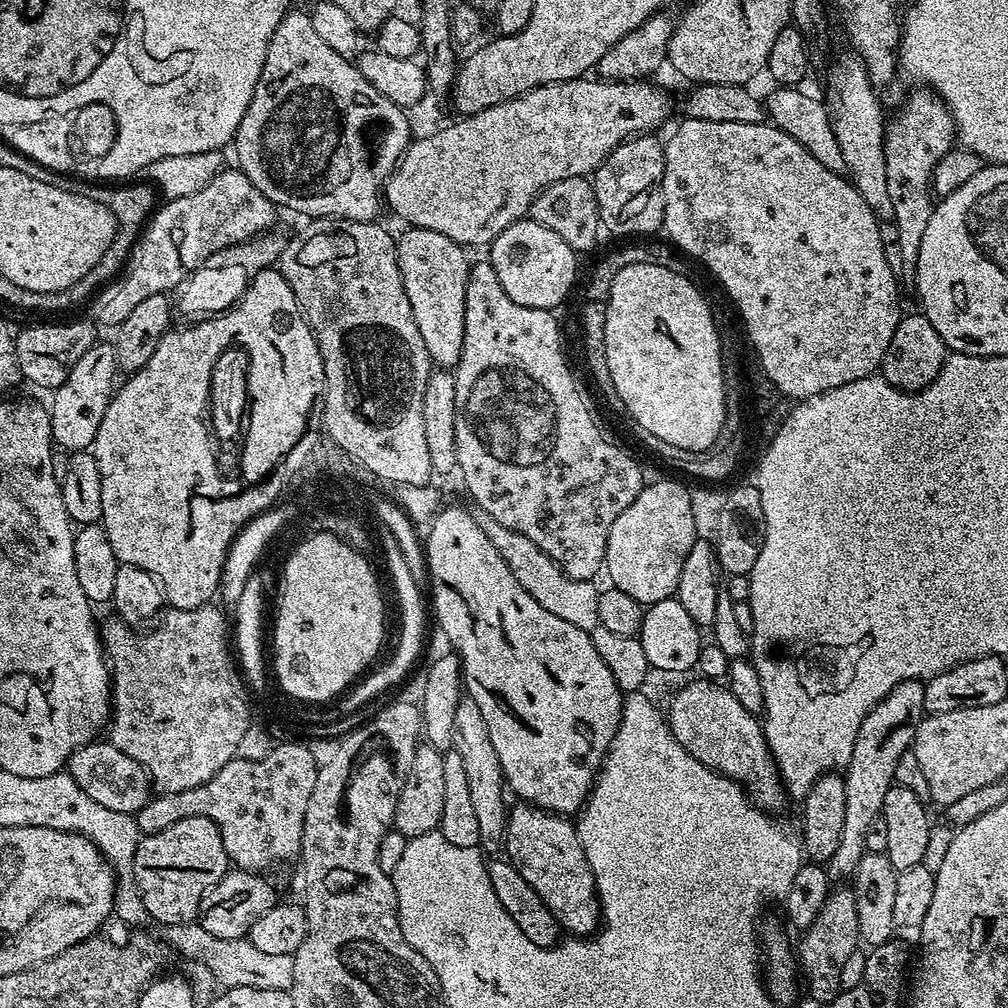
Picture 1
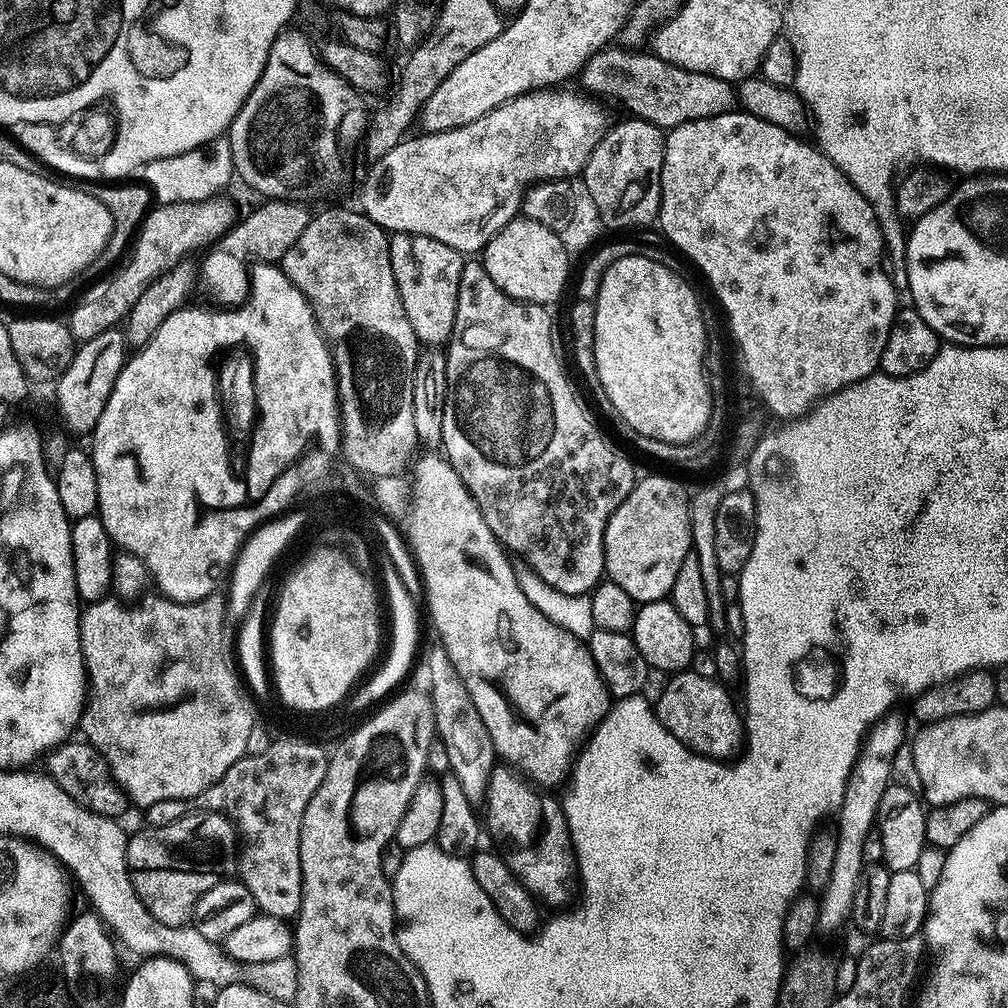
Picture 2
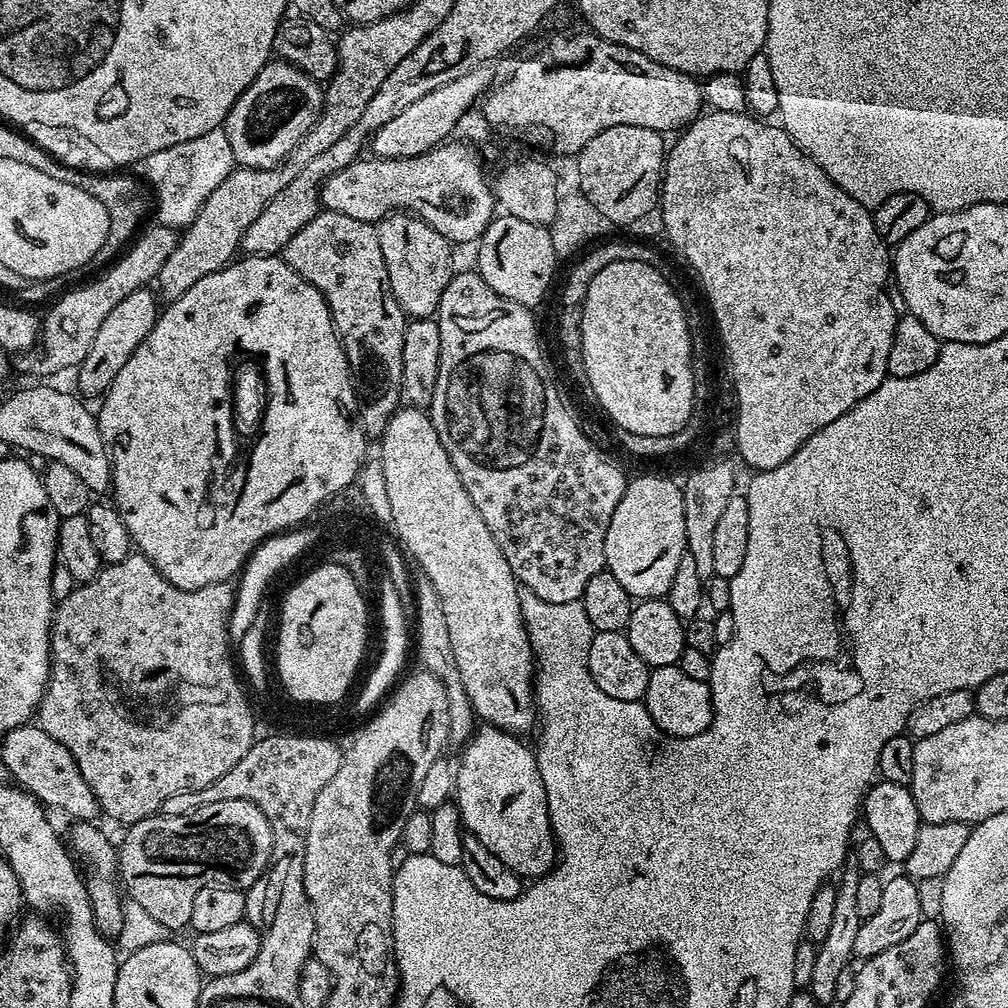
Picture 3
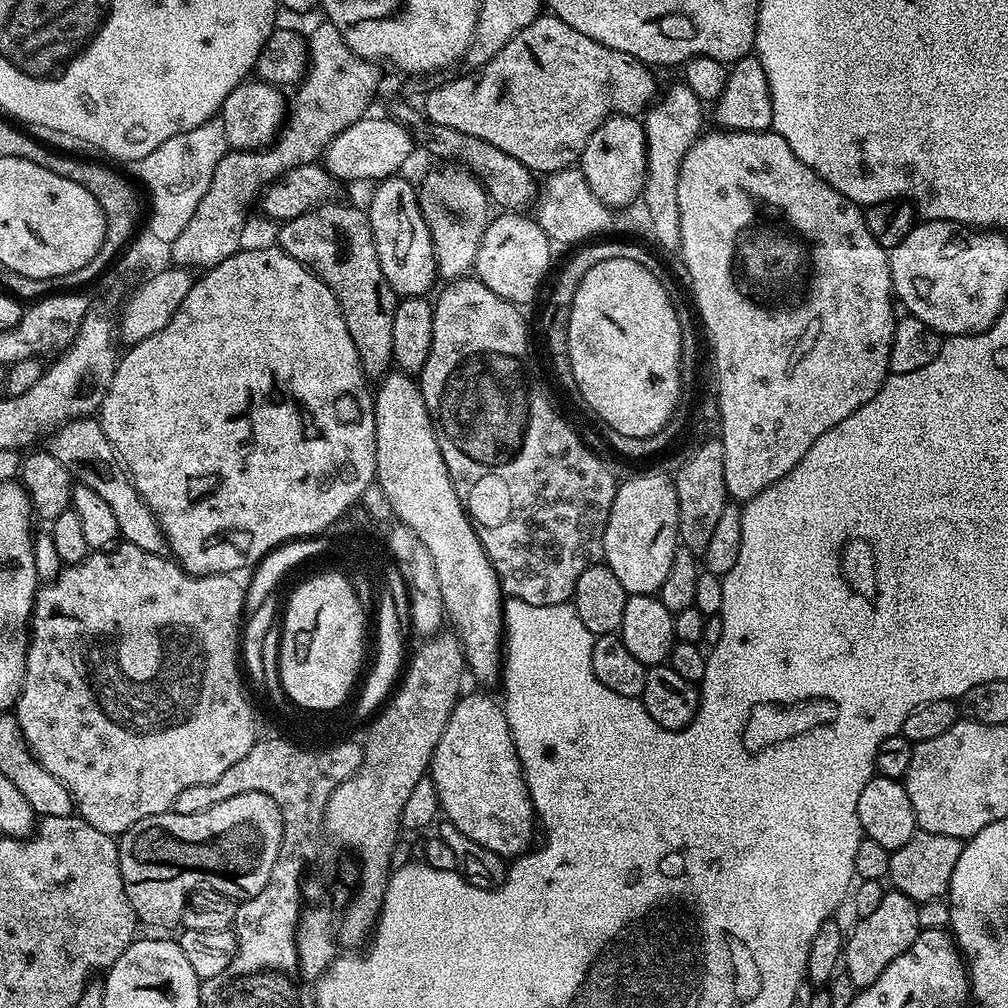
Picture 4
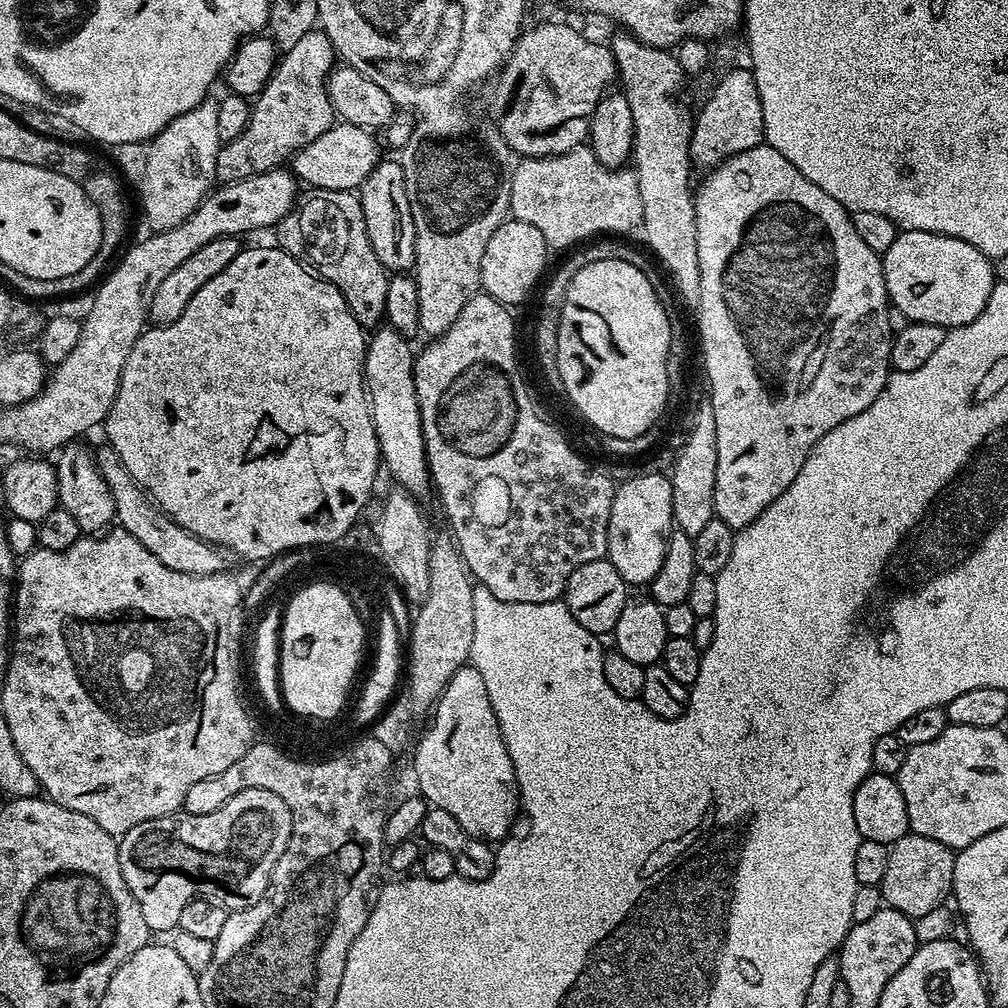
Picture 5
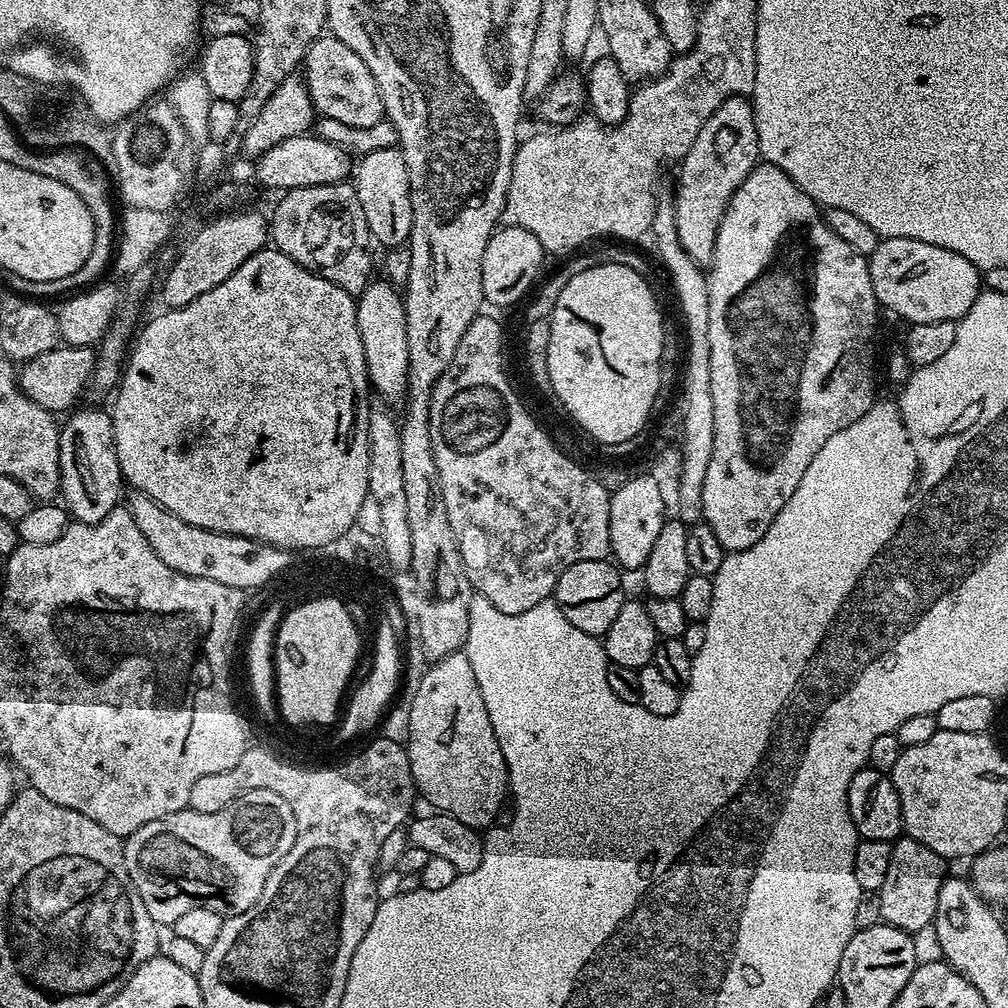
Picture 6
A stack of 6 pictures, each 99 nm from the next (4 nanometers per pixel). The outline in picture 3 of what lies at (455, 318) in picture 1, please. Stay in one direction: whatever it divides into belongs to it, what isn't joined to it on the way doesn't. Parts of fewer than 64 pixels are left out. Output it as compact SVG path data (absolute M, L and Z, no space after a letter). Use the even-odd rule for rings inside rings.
M402 211L393 212L379 221L378 231L382 242L382 258L386 258L390 290L405 317L435 317L440 311L442 294L454 275L453 245L426 221Z

